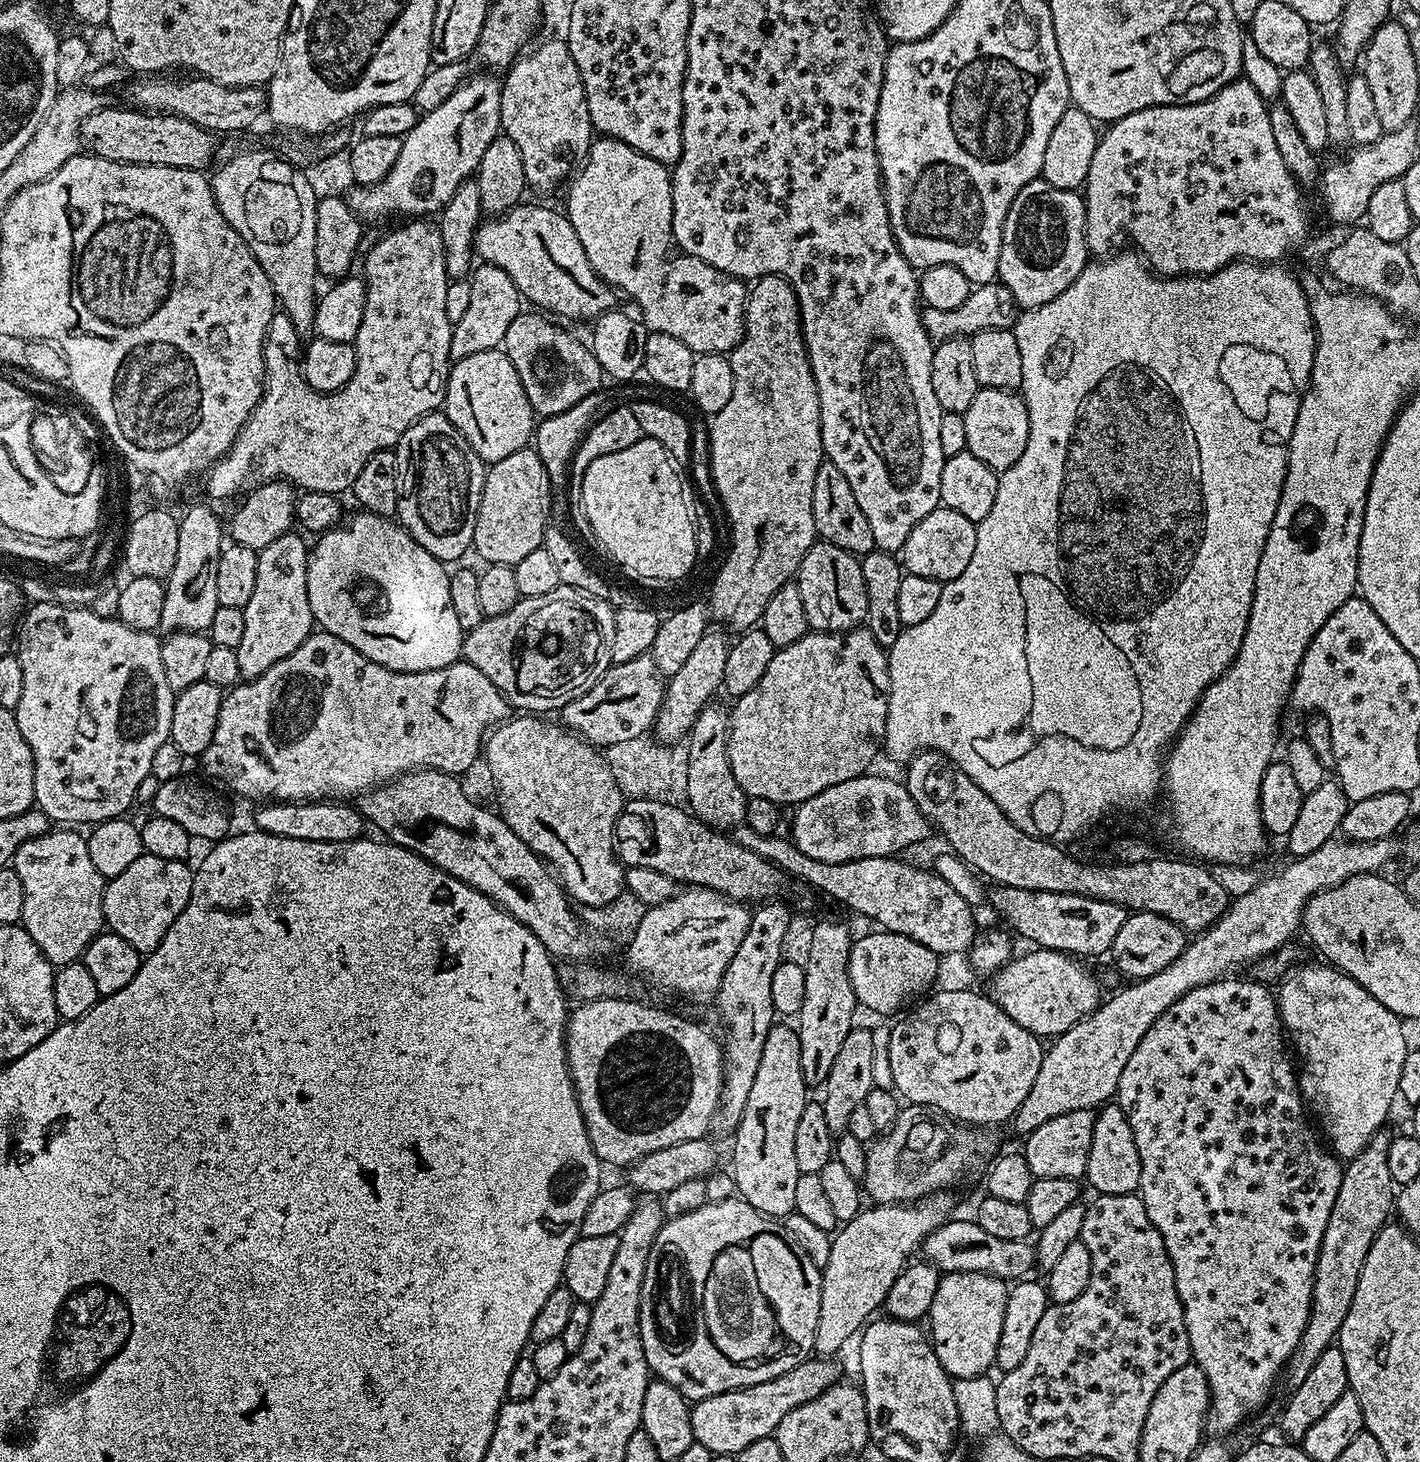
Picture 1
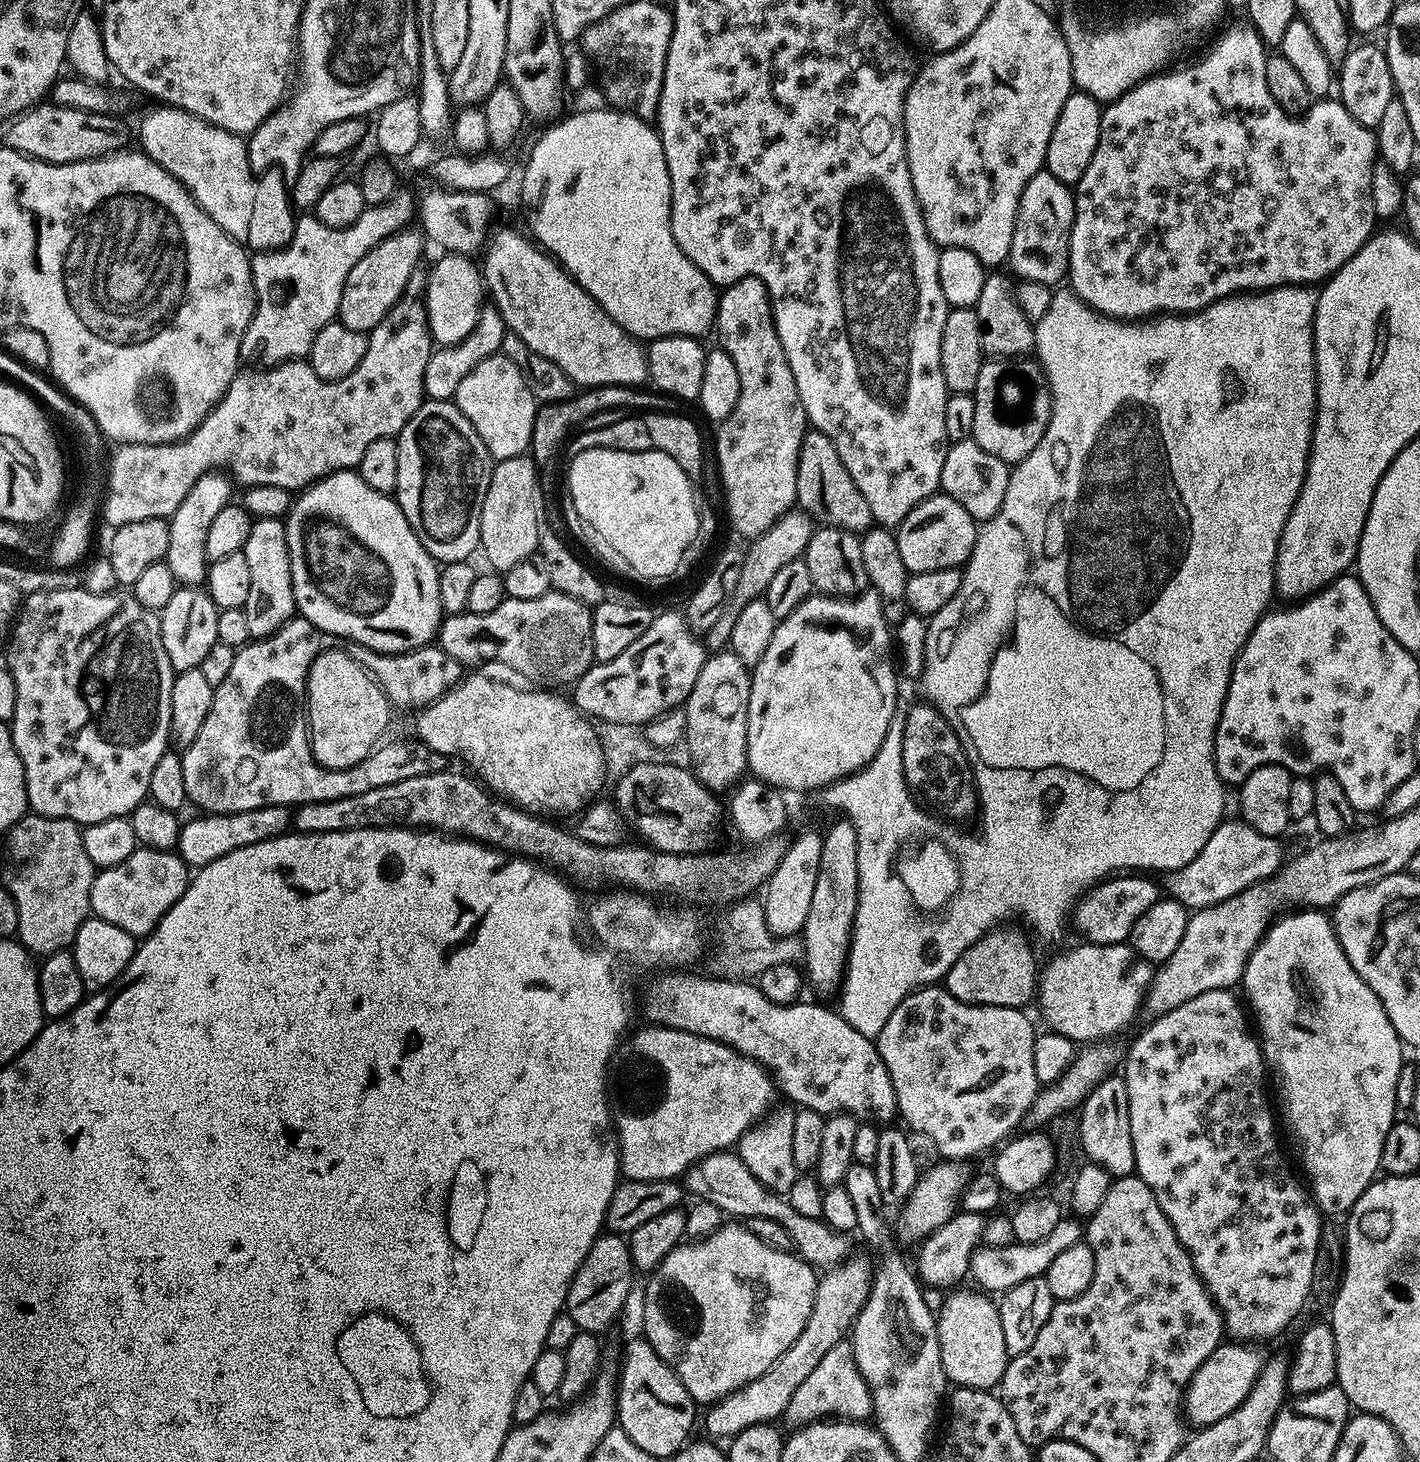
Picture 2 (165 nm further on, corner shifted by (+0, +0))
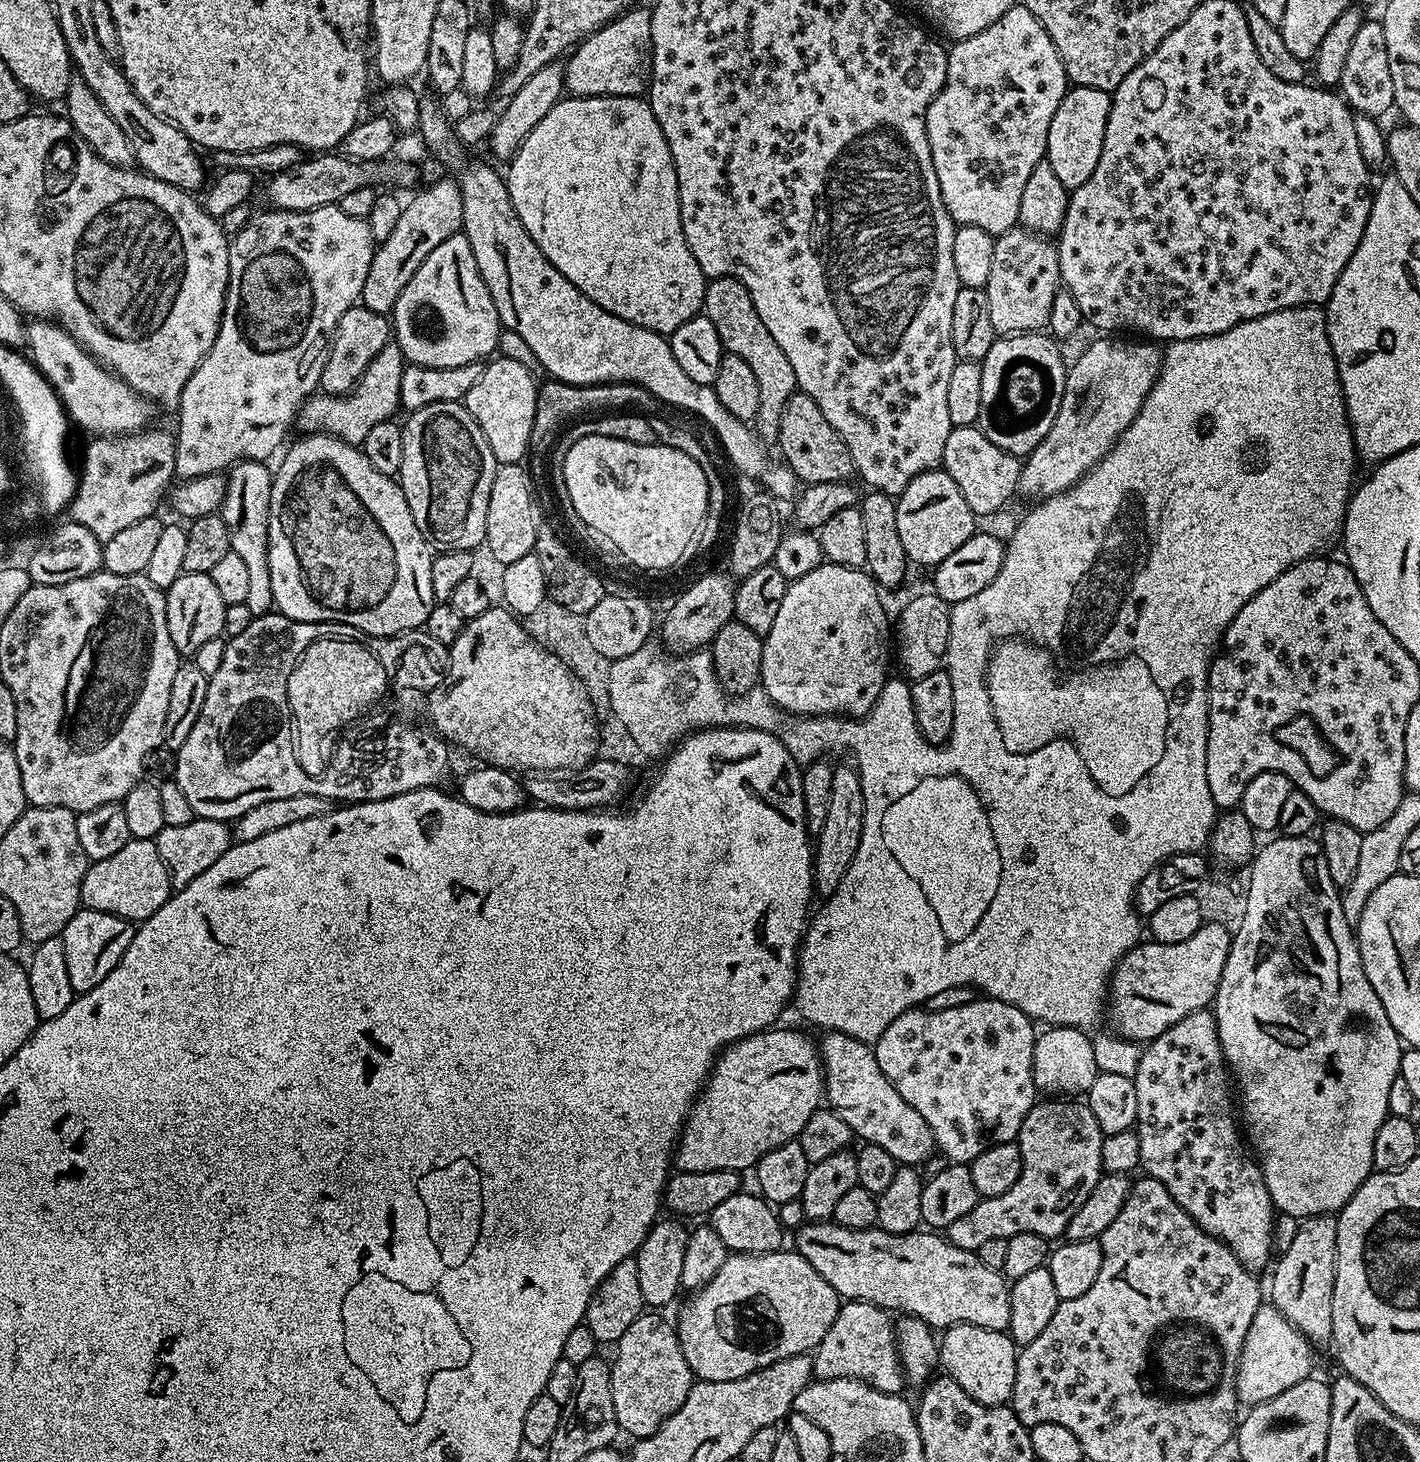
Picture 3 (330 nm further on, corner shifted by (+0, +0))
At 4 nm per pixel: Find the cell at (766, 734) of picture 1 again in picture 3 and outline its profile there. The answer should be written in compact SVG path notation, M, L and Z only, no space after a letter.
M822 563L810 574L802 574L802 578L791 581L786 590L786 598L782 598L782 606L778 609L778 614L774 617L774 626L770 626L767 636L763 637L764 649L761 654L761 670L759 683L774 698L774 702L785 712L792 713L793 716L834 716L843 714L849 718L859 718L865 716L878 702L882 694L882 686L890 678L888 672L888 656L890 660L890 622L888 626L888 616L884 613L884 604L880 601L881 589L875 580L868 575L867 571L858 568L847 568L837 564Z

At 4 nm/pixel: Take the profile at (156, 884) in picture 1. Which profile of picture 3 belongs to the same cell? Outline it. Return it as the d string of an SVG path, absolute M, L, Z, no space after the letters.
M155 840L126 842L118 854L89 863L86 878L82 878L80 902L83 907L114 914L129 922L143 922L154 915L168 901L174 889L162 854L158 854Z

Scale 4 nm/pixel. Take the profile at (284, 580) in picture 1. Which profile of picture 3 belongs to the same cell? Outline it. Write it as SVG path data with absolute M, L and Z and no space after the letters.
M242 460L239 464L232 465L226 476L226 498L218 513L226 522L232 552L238 554L238 558L242 558L242 562L248 567L250 583L244 604L250 606L253 616L262 616L274 608L268 565L268 515L274 472L271 467L267 468L268 466L267 463L258 460Z

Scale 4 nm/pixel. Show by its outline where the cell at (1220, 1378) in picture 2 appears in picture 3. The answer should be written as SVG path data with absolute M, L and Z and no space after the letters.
M1261 1303L1258 1314L1254 1314L1254 1322L1250 1322L1250 1330L1246 1330L1246 1342L1242 1342L1240 1367L1234 1373L1237 1401L1244 1406L1261 1404L1270 1398L1278 1398L1282 1390L1290 1390L1290 1386L1298 1386L1298 1382L1309 1379L1313 1375L1312 1367L1316 1364L1316 1356L1312 1352L1315 1351L1311 1342L1272 1303Z

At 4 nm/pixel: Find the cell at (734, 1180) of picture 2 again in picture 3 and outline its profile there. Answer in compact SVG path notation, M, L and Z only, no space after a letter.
M805 1222L795 1229L795 1251L800 1253L845 1301L861 1300L887 1308L892 1314L917 1316L933 1330L955 1324L986 1326L999 1332L1010 1322L1010 1284L997 1269L986 1266L975 1252L954 1246L939 1231L917 1230L896 1236L878 1226L866 1230L846 1230L834 1222Z

